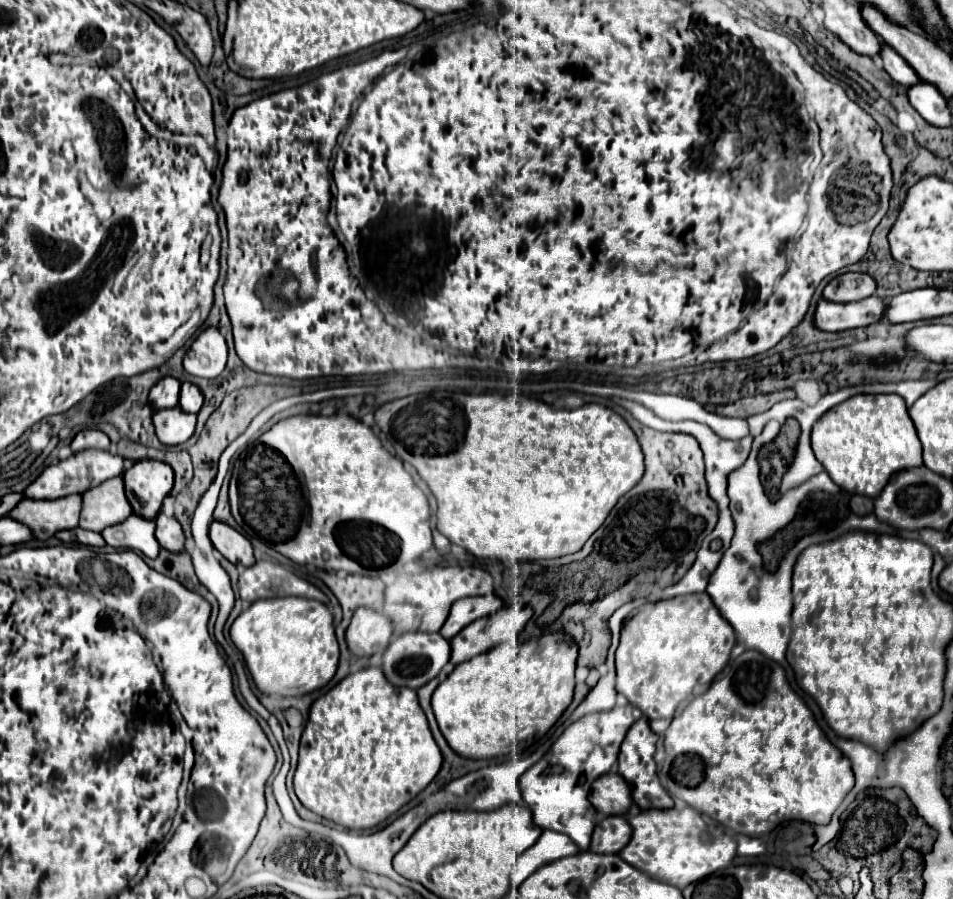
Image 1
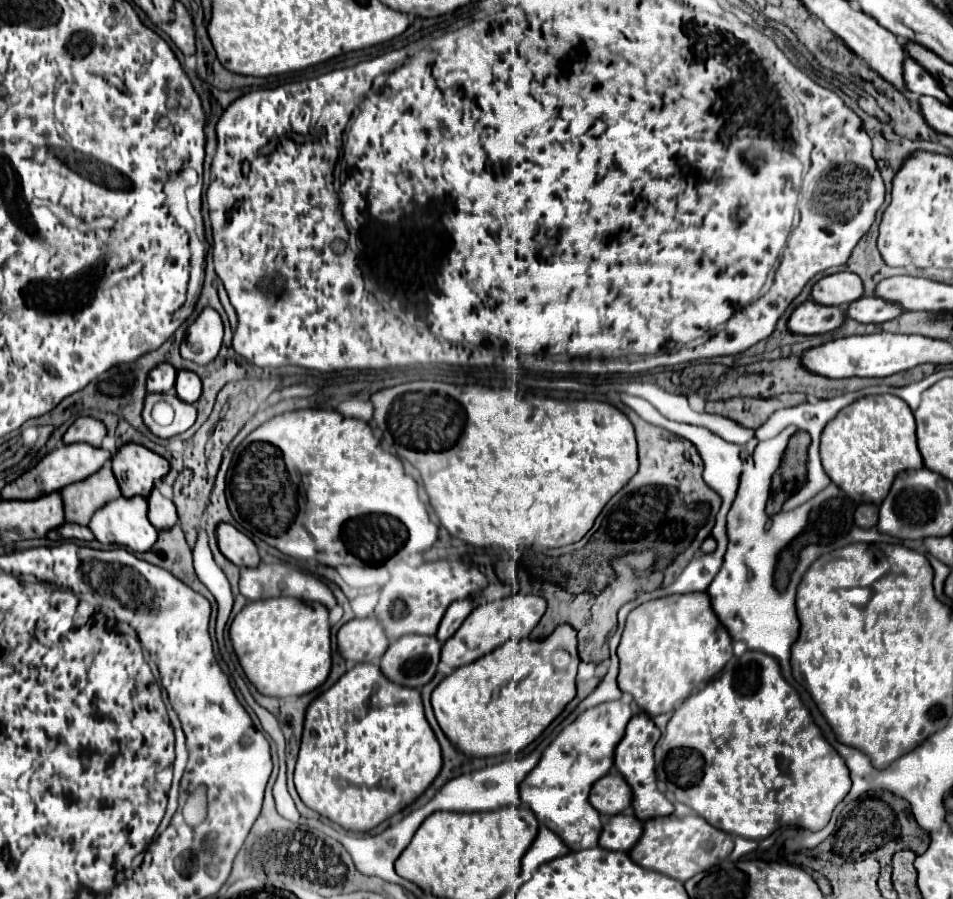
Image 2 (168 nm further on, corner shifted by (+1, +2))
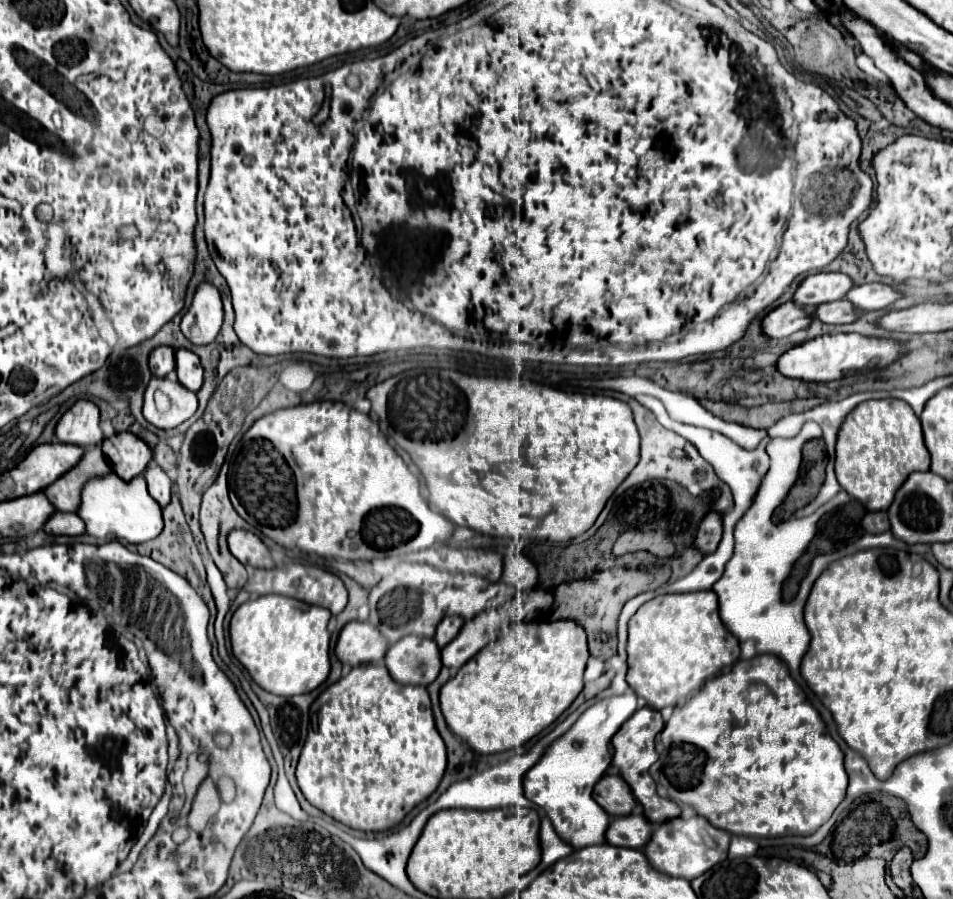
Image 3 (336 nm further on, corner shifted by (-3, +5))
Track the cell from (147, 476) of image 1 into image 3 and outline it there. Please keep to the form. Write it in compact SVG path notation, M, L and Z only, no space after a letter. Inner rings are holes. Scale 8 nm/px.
M116 433L110 439L104 439L102 449L114 473L124 481L142 475L152 461L152 449L134 433Z

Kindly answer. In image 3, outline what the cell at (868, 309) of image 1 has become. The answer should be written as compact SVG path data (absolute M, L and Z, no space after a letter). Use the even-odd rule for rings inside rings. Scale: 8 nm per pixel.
M788 301L780 307L776 307L766 319L764 319L764 333L772 339L780 337L790 337L792 333L800 329L808 329L814 317L810 315L808 309L798 307L794 301Z

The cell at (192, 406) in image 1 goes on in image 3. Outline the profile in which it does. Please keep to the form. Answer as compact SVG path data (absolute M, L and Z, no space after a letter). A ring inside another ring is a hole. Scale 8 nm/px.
M186 349L176 351L176 375L178 375L178 381L194 393L202 387L204 369L202 369L198 357Z

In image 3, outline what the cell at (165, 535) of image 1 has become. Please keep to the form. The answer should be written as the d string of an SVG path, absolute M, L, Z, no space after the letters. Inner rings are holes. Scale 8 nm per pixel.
M150 465L144 473L144 479L148 481L148 491L150 495L158 501L158 505L164 509L170 503L172 497L172 481L170 477L158 467L158 465Z

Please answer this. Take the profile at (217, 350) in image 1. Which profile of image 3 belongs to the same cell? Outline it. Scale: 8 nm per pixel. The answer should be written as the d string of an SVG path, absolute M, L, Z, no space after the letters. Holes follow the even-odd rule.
M200 285L192 307L182 317L180 329L184 337L194 345L210 345L224 323L224 309L220 301L220 293L214 285Z

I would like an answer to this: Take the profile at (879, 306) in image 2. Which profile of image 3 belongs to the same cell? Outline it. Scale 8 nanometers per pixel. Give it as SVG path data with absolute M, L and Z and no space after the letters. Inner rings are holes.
M838 299L826 305L818 305L818 309L814 311L814 317L824 323L852 323L860 315L858 315L858 309L848 299Z

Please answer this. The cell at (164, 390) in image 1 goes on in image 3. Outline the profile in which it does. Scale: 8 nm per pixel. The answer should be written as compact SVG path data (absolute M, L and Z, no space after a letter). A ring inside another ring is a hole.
M158 347L154 353L150 353L150 371L156 377L168 377L176 369L174 349L170 347Z

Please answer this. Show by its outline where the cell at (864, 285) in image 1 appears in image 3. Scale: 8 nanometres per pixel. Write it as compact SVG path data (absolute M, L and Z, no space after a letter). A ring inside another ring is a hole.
M846 273L808 275L798 287L794 295L794 303L800 307L810 307L810 305L838 301L838 299L844 299L852 287L854 283Z

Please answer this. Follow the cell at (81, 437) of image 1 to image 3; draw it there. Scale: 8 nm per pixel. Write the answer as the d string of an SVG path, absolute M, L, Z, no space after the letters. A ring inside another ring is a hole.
M76 401L58 421L56 435L62 443L80 447L100 445L104 441L100 429L100 411L92 401Z

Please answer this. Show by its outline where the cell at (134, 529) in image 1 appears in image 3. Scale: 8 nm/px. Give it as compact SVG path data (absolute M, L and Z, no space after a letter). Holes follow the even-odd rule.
M112 473L110 477L102 477L102 481L90 481L82 491L82 509L78 509L78 515L86 523L86 533L104 541L126 539L128 543L140 545L156 539L162 531L162 509L150 497L144 477L126 483Z

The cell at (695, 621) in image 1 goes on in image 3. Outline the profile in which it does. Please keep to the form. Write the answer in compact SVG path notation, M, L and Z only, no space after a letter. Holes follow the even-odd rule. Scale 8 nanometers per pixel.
M713 590L658 595L644 603L628 625L628 685L644 697L650 709L678 705L690 691L700 689L716 671L740 657L738 639L724 627Z

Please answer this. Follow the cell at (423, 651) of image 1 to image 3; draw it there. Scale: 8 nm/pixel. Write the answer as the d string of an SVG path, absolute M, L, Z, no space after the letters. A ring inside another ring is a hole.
M406 635L388 649L386 667L396 683L426 687L442 669L440 647L434 639Z

